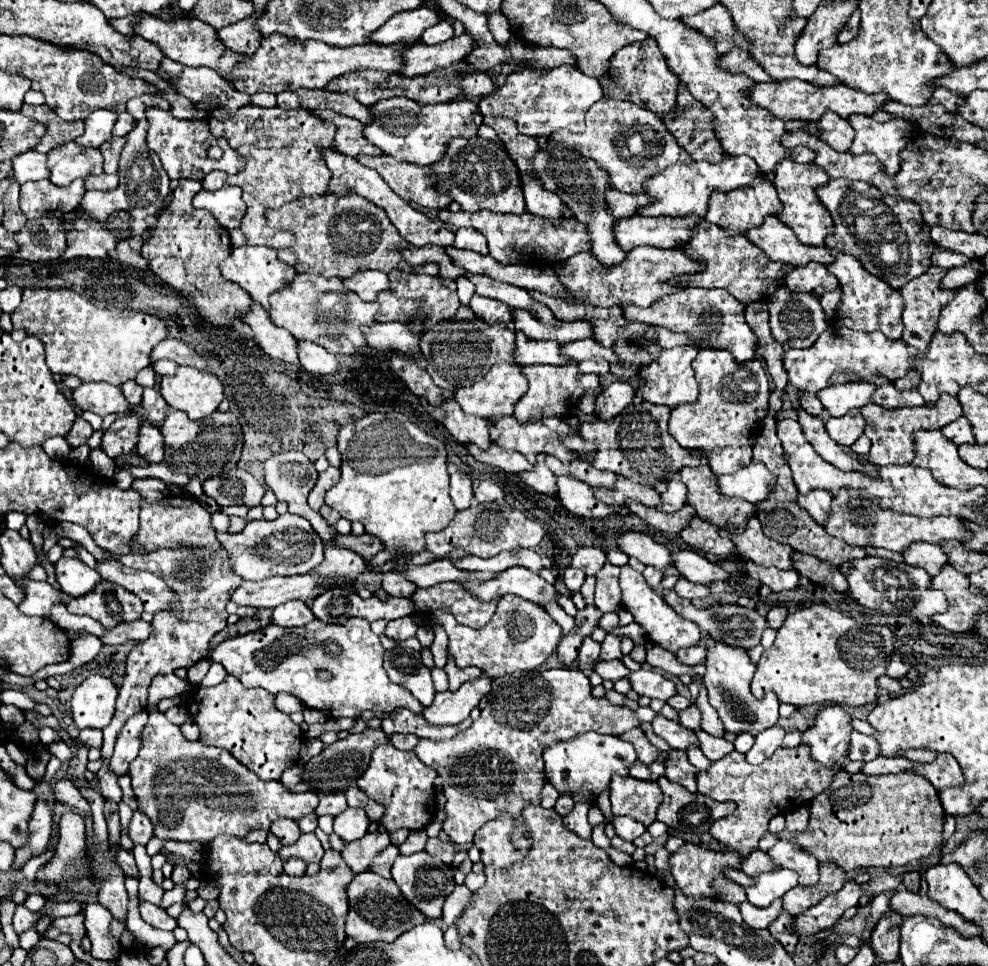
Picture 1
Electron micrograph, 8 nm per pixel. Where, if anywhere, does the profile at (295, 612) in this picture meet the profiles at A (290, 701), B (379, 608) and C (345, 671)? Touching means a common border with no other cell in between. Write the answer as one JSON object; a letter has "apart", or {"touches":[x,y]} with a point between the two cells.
{"A":"apart","B":{"touches":[312,612]},"C":{"touches":[292,626]}}

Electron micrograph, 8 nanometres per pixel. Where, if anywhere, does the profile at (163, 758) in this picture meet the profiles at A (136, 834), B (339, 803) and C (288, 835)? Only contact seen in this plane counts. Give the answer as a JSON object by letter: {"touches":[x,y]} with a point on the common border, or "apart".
{"A":{"touches":[148,818]},"B":{"touches":[317,804]},"C":{"touches":[279,818]}}

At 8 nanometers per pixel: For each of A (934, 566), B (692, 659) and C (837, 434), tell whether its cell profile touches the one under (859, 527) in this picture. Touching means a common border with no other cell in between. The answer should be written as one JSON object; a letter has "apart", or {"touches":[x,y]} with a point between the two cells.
{"A":{"touches":[920,541]},"B":"apart","C":"apart"}

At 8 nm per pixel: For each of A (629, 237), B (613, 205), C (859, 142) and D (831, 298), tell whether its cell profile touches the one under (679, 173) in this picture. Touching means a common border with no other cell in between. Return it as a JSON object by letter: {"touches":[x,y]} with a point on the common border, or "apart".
{"A":{"touches":[669,216]},"B":{"touches":[646,203]},"C":"apart","D":"apart"}

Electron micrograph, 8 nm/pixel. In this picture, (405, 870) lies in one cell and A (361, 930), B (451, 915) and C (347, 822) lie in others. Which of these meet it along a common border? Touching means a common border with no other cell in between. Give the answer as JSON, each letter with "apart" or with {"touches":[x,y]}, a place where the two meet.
{"A":{"touches":[407,900]},"B":{"touches":[444,902]},"C":"apart"}

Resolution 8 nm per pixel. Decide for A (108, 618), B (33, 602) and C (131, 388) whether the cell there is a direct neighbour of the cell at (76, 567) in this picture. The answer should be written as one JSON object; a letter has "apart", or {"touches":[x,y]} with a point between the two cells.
{"A":{"touches":[90,591]},"B":{"touches":[67,593]},"C":"apart"}

